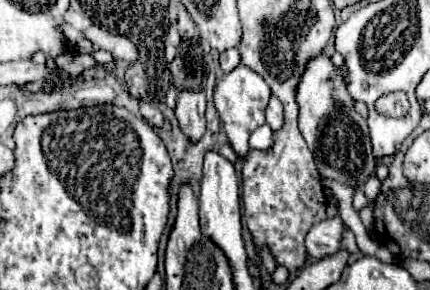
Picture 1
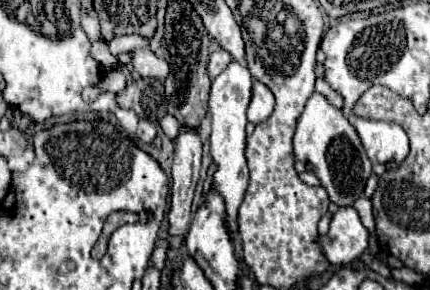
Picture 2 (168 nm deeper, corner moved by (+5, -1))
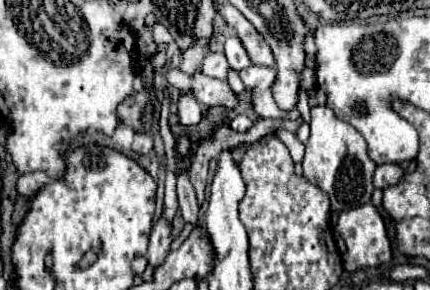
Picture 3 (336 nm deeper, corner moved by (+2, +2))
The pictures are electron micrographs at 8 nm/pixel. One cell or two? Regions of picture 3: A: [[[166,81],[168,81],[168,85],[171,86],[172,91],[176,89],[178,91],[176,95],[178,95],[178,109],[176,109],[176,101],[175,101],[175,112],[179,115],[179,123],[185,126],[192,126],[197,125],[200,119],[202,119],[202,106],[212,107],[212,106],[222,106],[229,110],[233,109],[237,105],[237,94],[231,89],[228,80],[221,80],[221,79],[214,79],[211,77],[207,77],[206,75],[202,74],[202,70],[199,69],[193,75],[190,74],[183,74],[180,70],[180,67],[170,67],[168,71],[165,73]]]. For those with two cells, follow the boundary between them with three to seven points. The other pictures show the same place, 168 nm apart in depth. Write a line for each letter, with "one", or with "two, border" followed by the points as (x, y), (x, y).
A: two, border (178, 95), (183, 92), (190, 92), (203, 105)

